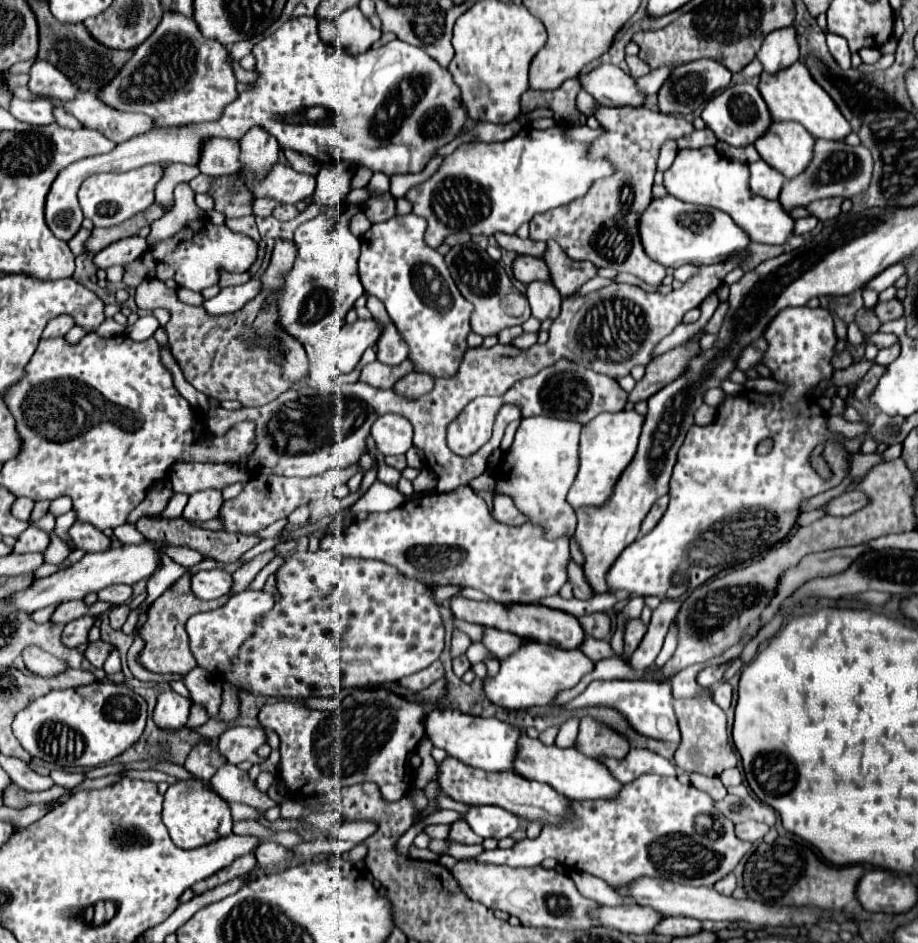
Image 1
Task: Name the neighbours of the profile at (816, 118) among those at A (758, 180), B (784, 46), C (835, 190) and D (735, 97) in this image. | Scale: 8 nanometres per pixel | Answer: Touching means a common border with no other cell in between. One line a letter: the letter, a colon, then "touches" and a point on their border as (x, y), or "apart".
A: apart
B: touches (781, 69)
C: touches (830, 140)
D: touches (764, 101)

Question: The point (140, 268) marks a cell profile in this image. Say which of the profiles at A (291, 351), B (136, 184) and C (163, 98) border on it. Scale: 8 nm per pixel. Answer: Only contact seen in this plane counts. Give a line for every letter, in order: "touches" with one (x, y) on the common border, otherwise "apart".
A: touches (149, 278)
B: apart
C: apart

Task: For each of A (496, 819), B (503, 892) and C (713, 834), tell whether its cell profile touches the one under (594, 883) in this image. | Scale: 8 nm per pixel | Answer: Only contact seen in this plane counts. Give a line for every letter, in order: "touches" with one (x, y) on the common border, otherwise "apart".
A: apart
B: touches (579, 891)
C: touches (594, 875)

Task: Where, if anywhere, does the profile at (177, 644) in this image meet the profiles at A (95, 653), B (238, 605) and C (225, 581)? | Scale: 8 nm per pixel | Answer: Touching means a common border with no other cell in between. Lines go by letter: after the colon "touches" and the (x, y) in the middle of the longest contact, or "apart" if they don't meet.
A: apart
B: touches (187, 633)
C: touches (202, 598)

